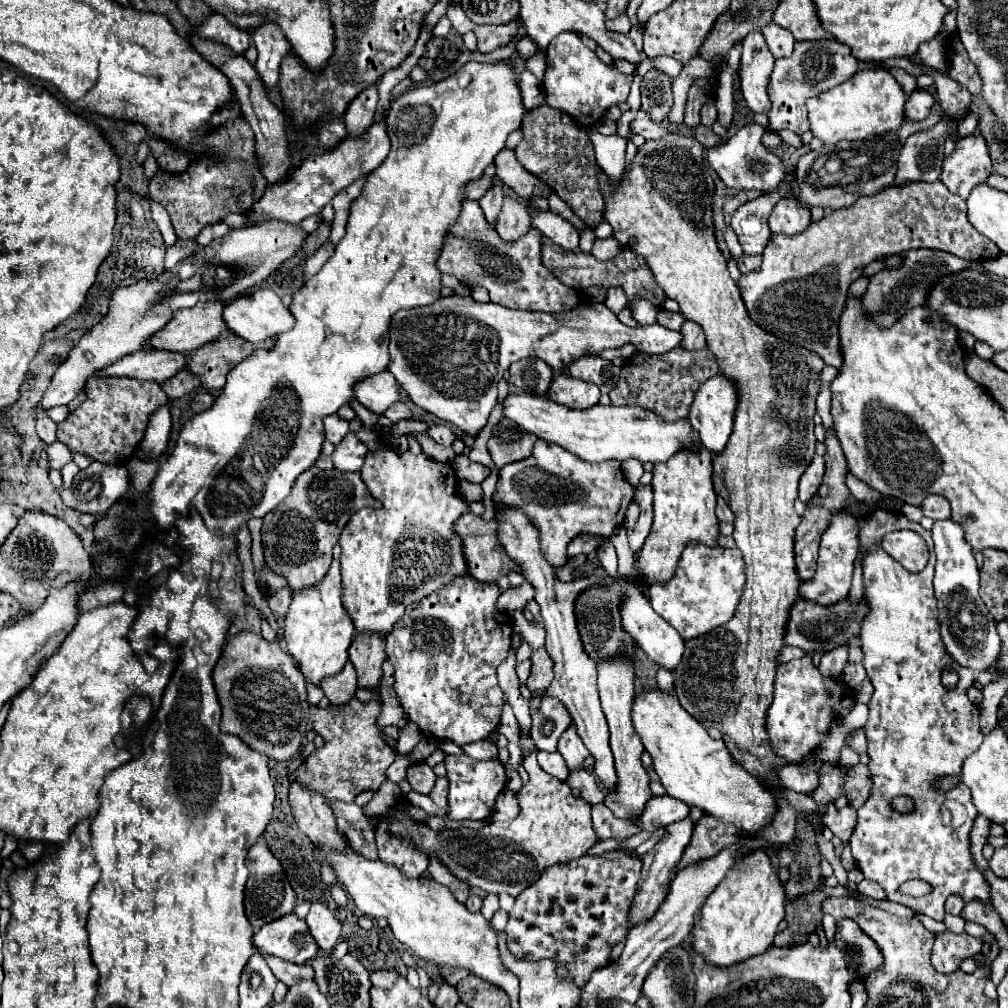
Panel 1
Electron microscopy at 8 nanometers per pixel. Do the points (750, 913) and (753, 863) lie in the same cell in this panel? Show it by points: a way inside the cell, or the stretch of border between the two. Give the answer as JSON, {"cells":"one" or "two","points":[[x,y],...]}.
{"cells":"one","points":[[747,890]]}

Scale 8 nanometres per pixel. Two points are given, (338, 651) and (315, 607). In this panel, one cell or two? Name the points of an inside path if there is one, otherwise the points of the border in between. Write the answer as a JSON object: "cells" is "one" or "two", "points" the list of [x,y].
{"cells":"one","points":[[321,647]]}

